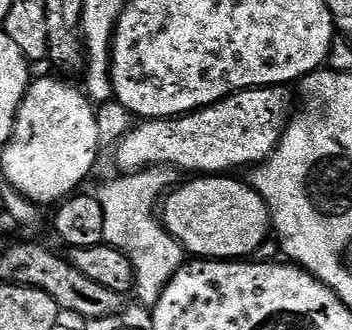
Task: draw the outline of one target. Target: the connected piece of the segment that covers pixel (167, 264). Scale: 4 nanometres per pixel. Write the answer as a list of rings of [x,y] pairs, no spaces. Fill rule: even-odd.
[[[167,168],[137,170],[115,176],[112,182],[97,190],[101,208],[105,212],[104,243],[123,250],[135,269],[134,297],[139,297],[147,308],[157,304],[165,284],[185,265],[185,251],[174,236],[163,227],[157,217],[161,199],[172,189],[172,171]]]

